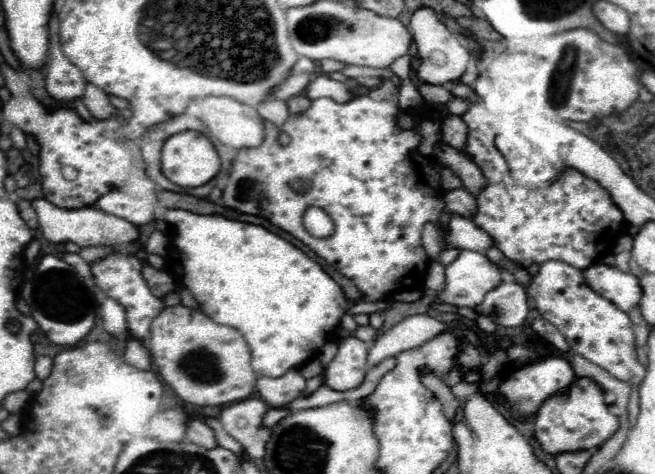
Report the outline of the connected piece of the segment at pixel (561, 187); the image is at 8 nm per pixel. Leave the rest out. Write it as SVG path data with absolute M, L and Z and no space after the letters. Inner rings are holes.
M454 84L450 90L454 96L466 98L470 102L468 112L462 116L462 120L470 128L466 152L488 178L484 192L476 198L476 226L484 228L494 238L496 246L506 254L506 258L524 268L528 268L530 264L542 264L546 260L562 260L580 270L592 266L598 258L596 238L600 236L600 232L616 222L622 224L624 220L622 212L614 206L608 192L604 192L600 184L572 168L566 168L554 184L544 188L530 190L516 184L510 176L504 156L494 146L496 128L492 122L492 114L484 108L484 102L478 100L472 88L466 84Z

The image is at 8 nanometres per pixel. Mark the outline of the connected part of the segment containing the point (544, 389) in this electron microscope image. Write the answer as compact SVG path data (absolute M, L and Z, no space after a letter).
M548 356L540 362L532 362L532 364L526 364L524 368L520 370L514 370L506 382L500 386L500 392L508 398L508 402L512 404L512 408L518 412L518 418L524 420L528 418L530 414L534 414L538 410L538 406L548 398L552 396L552 392L560 392L564 390L568 384L572 384L574 380L574 372L572 372L572 366L564 360L564 358L558 358L558 356Z

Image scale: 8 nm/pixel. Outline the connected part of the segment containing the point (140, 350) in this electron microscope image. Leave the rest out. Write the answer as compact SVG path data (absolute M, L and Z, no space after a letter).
M130 338L128 344L126 344L126 350L124 350L124 360L140 370L150 370L152 368L152 360L150 360L150 352L148 348L136 340L136 338Z

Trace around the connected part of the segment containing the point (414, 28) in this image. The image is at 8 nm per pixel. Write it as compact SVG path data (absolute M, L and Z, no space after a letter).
M418 8L412 14L410 32L418 44L418 56L420 56L420 68L418 68L418 80L428 84L446 84L458 80L464 72L468 62L472 60L472 54L468 48L462 46L462 42L444 26L444 22L436 16L432 8Z

